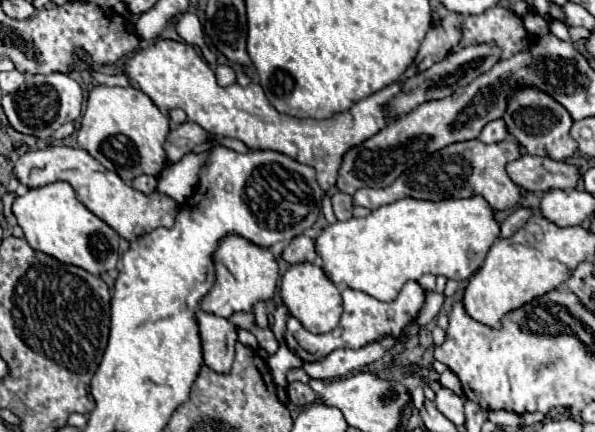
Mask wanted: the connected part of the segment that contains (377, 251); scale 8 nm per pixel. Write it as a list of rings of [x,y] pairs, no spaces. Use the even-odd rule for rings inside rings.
[[[480,195],[468,199],[400,199],[374,209],[364,219],[338,221],[322,229],[316,249],[322,267],[336,285],[364,291],[378,301],[394,301],[402,285],[424,273],[466,281],[484,263],[488,249],[500,235],[492,207]]]

